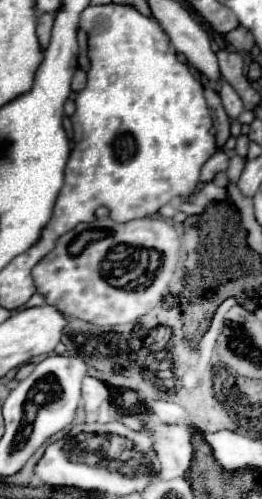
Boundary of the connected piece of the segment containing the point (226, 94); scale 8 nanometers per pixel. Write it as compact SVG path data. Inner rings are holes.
M222 82L222 86L220 86L220 98L222 98L224 110L230 116L230 120L238 120L240 114L244 112L244 106L242 106L240 96L234 92L234 88L228 82Z

